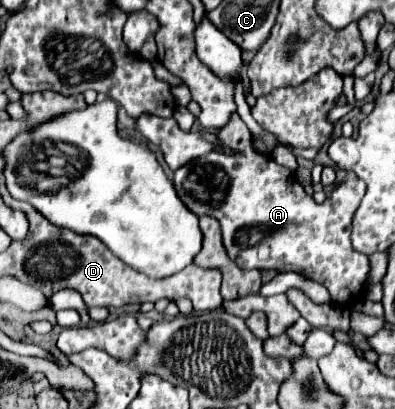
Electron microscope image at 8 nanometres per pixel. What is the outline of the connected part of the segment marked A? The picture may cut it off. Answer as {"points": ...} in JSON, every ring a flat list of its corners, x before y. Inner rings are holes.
{"points":[[238,111,232,113,230,123,218,131,218,139,236,155,226,157,220,151,212,151,194,159,174,173,174,185,178,197,190,211,196,215,206,213,220,221,230,259,240,269,304,273,308,279,322,283,338,305,350,307,360,301,370,277,370,261,366,255,354,251,350,233,354,213,366,195,364,181,346,179,320,205,306,195,290,169,250,147,252,135]]}

